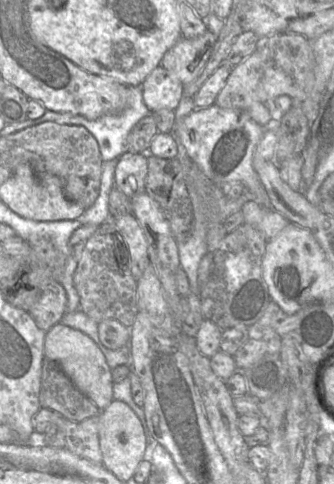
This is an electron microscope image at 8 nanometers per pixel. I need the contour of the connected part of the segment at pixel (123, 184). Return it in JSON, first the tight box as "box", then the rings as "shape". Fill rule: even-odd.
{"box":[115,152,148,199],"shape":[[[126,152],[117,159],[115,186],[129,199],[145,192],[148,156]]]}

